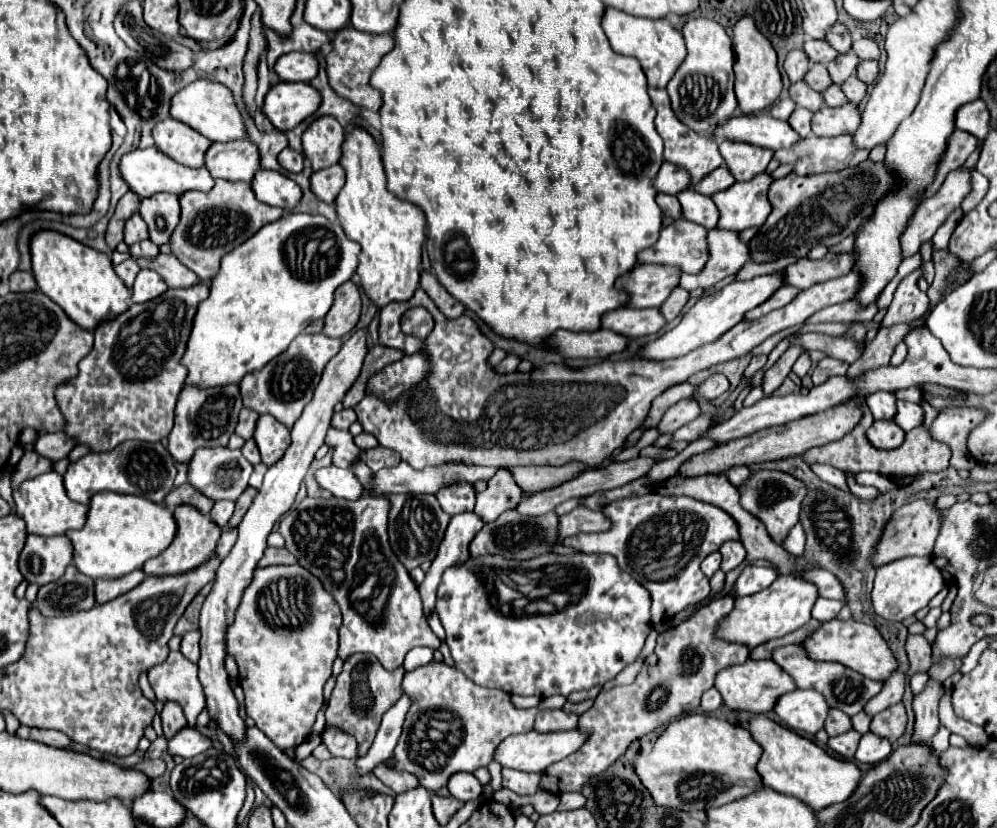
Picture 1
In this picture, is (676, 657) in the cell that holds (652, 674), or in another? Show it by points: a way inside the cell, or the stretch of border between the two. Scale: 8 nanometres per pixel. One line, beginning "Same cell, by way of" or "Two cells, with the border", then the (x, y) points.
Same cell, by way of (657, 677)

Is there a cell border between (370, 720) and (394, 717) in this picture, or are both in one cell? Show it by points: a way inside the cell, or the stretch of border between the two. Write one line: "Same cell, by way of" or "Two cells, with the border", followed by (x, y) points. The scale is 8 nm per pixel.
Two cells, with the border (359, 756), (363, 757), (369, 751), (380, 728), (384, 713), (400, 699), (403, 692)

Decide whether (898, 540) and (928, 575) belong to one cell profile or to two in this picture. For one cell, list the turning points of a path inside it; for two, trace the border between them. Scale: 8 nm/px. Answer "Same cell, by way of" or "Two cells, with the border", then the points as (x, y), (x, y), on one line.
Two cells, with the border (877, 570), (882, 565), (887, 565), (904, 557), (931, 556)

